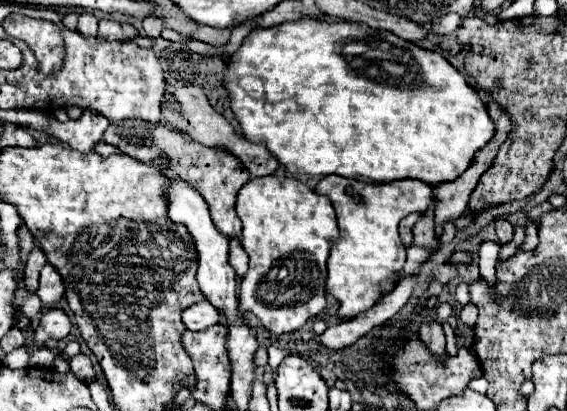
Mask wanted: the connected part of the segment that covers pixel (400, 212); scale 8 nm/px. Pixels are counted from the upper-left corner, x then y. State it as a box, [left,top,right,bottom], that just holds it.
[313,174,435,316]

